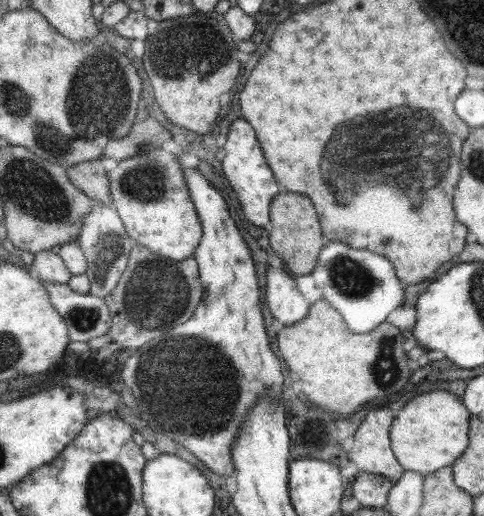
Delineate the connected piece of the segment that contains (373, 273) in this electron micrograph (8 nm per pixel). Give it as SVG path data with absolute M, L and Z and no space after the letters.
M330 240L317 256L317 264L310 276L322 291L321 298L338 311L350 332L358 334L372 331L384 322L386 316L402 304L406 288L400 280L396 280L394 268L386 258Z

